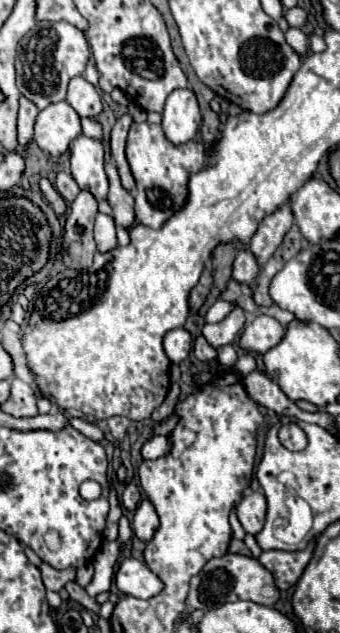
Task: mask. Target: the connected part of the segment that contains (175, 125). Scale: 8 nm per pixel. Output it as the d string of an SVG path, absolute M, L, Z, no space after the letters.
M177 88L167 96L163 110L163 132L173 144L195 138L201 126L201 112L191 88Z

